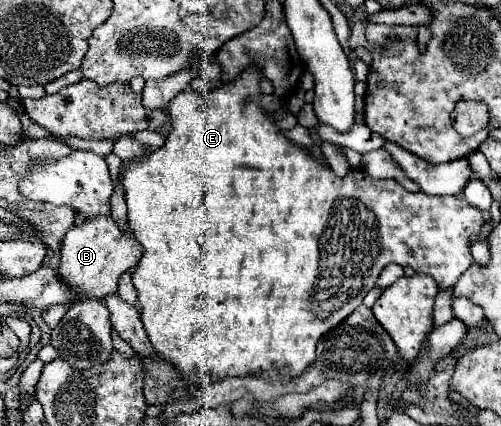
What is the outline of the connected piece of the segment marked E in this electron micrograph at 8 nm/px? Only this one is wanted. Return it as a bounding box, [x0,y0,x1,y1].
[121,61,483,387]

